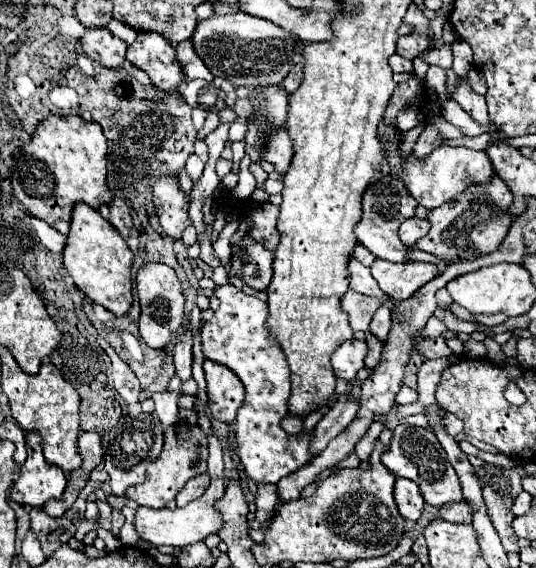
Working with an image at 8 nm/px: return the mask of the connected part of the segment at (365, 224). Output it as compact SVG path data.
M381 172L381 178L365 188L363 194L363 216L355 224L355 236L357 240L373 252L377 258L389 260L389 262L405 262L407 248L401 246L401 240L397 238L397 230L403 220L415 216L417 200L405 190L403 182L399 176L391 172Z

